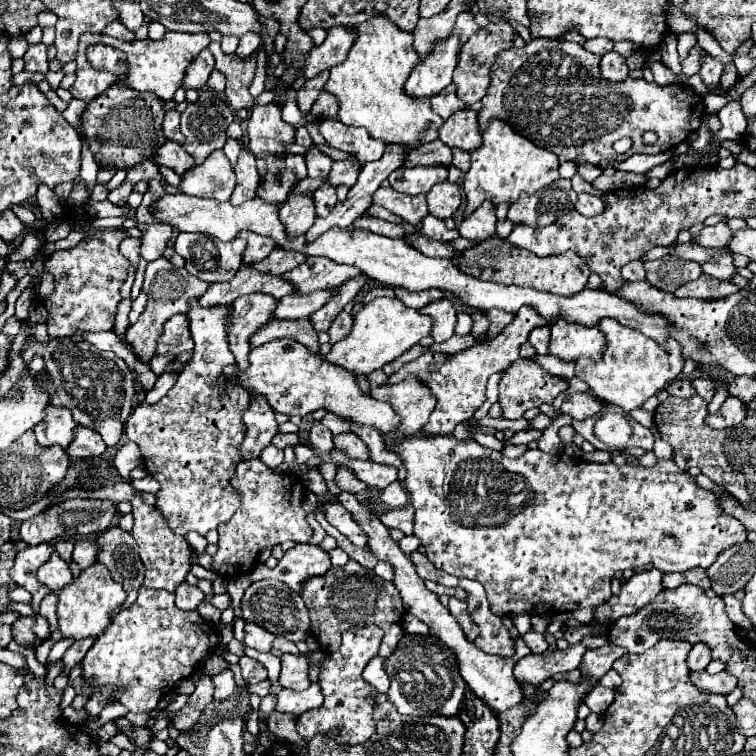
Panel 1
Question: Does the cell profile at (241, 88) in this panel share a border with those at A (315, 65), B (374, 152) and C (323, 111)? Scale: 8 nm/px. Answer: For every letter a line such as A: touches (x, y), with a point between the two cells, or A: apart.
A: apart
B: apart
C: apart

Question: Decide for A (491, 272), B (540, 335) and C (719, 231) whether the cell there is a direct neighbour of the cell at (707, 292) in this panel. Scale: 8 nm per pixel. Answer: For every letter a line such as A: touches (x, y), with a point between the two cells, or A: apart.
A: apart
B: apart
C: apart

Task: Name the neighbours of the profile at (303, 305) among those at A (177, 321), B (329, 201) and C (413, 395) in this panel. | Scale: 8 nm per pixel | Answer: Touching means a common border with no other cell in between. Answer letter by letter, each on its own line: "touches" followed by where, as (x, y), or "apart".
A: apart
B: apart
C: apart

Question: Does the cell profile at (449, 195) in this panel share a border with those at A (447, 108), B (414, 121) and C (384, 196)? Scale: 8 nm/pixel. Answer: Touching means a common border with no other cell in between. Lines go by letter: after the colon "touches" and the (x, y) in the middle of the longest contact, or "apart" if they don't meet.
A: apart
B: apart
C: touches (426, 204)

